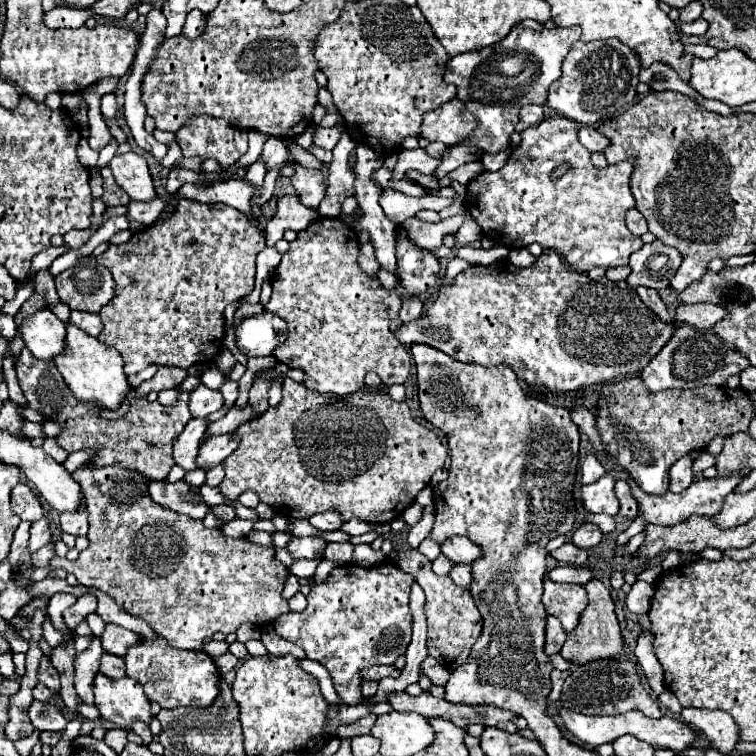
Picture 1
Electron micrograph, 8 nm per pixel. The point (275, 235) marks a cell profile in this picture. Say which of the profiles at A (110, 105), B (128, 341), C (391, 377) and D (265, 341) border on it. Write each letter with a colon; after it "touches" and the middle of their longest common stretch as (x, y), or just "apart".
A: apart
B: touches (264, 239)
C: touches (309, 225)
D: apart

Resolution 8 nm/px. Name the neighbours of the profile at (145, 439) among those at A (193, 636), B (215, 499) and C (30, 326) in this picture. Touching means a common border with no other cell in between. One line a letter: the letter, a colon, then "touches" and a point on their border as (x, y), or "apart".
A: touches (120, 467)
B: apart
C: touches (43, 359)

